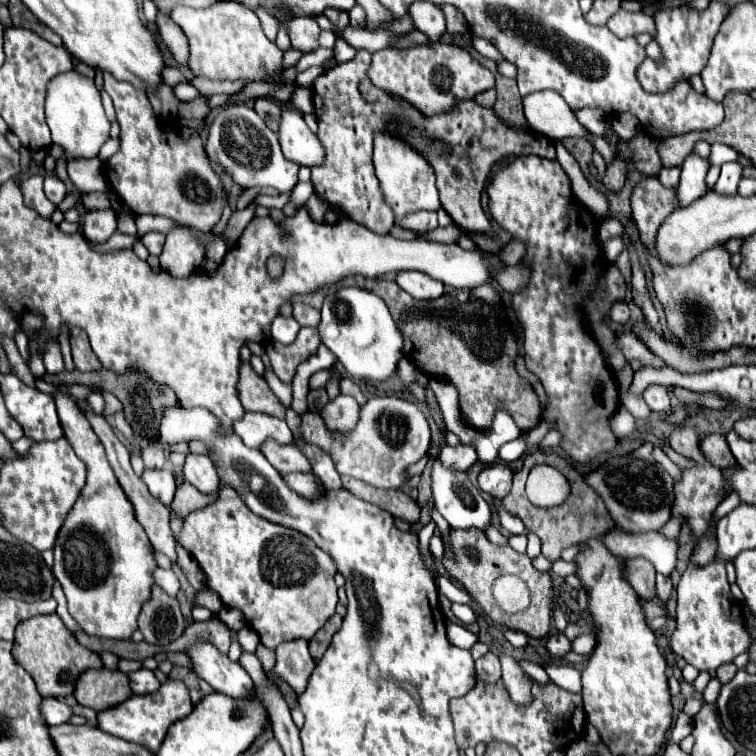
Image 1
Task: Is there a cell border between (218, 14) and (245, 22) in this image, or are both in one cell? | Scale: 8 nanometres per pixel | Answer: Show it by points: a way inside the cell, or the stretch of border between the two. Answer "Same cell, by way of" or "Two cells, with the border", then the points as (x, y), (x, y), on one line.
Same cell, by way of (231, 12)

